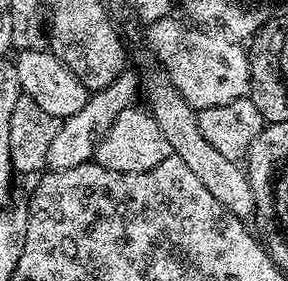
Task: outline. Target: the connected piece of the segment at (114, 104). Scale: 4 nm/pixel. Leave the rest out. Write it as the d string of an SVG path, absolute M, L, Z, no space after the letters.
M130 73L118 75L115 83L109 85L103 91L96 91L88 98L85 109L81 113L70 115L69 118L62 120L57 131L57 137L53 137L53 145L49 145L49 157L47 167L53 171L64 171L73 169L73 165L81 165L88 162L95 154L95 147L104 133L113 125L117 113L121 109L136 106L137 98L141 95L141 79Z

